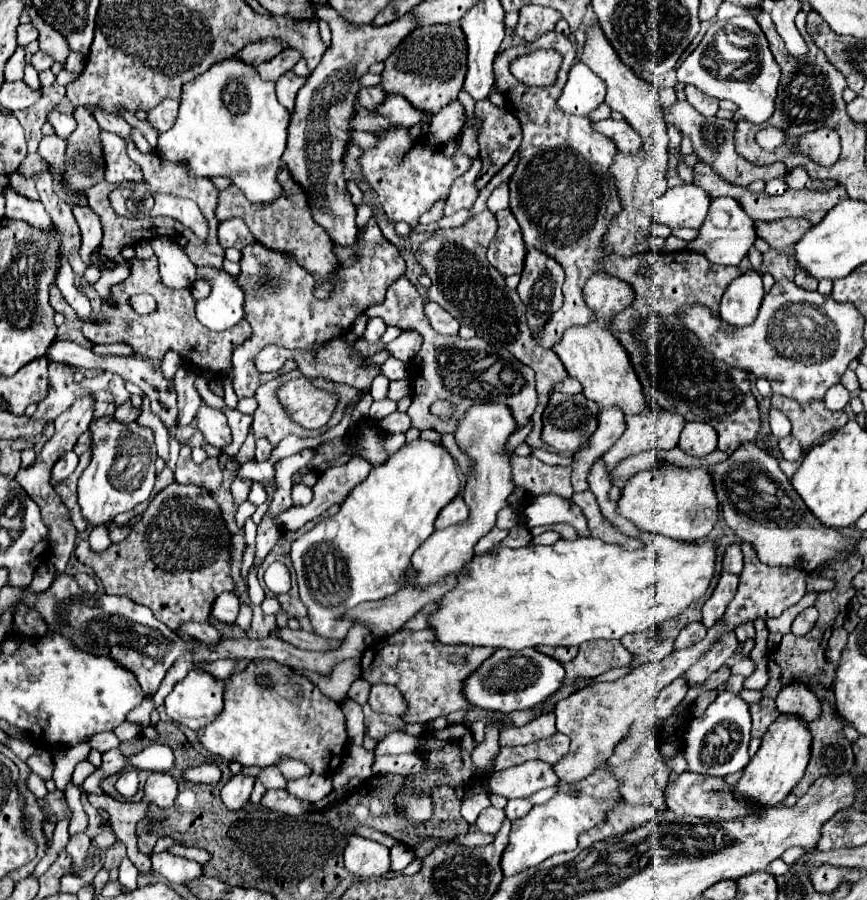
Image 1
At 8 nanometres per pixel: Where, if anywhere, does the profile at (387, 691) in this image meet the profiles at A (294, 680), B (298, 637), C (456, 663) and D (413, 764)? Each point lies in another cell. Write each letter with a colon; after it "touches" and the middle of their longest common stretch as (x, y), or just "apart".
A: apart
B: apart
C: touches (398, 690)
D: apart

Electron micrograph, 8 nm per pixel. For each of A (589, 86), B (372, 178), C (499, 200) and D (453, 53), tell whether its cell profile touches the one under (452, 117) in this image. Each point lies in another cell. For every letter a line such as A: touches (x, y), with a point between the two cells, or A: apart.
A: apart
B: touches (431, 144)
C: apart
D: touches (445, 106)

